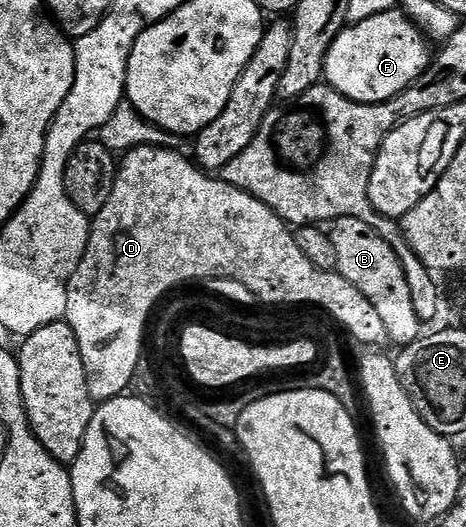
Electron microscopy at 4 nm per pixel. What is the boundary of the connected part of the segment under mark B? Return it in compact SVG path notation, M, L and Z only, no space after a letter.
M339 218L332 223L329 240L335 248L335 260L337 261L336 273L342 274L351 284L355 284L359 288L359 292L363 292L363 296L367 296L367 300L371 300L371 304L375 304L375 312L379 312L379 316L383 319L383 324L387 324L389 329L389 342L398 347L410 346L415 339L422 337L423 324L419 320L419 316L415 316L415 304L411 301L411 288L407 284L407 276L405 275L405 263L400 253L389 247L389 242L384 238L378 227L363 224L363 220L355 220L354 218Z

